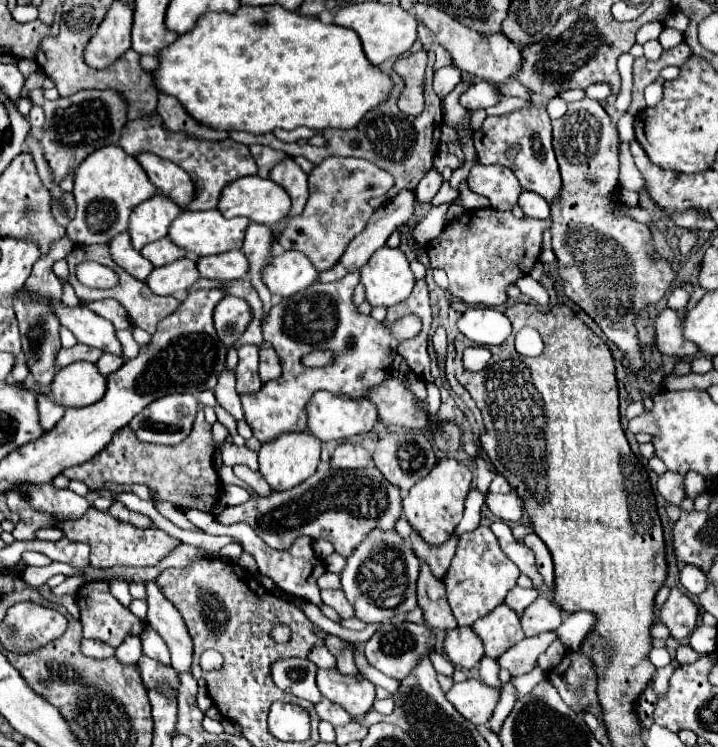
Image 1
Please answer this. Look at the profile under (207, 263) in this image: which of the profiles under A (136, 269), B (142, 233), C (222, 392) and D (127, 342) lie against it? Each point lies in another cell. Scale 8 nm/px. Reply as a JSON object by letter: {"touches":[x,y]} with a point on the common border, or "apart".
{"A":"apart","B":"apart","C":"apart","D":"apart"}

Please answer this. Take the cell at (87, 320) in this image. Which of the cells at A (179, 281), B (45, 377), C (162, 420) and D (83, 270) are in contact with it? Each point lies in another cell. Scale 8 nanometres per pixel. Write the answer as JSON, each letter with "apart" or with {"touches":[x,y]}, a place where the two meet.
{"A":"apart","B":{"touches":[52,310]},"C":"apart","D":"apart"}

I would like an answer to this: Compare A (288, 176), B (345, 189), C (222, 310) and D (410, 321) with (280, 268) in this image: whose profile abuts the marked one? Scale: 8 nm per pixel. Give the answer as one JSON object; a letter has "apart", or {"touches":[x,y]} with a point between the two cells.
{"A":"apart","B":{"touches":[307,258]},"C":"apart","D":{"touches":[301,290]}}

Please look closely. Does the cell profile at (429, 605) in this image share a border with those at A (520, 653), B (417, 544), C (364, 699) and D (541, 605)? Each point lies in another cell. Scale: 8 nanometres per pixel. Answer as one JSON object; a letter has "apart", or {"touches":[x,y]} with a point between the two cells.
{"A":"apart","B":{"touches":[431,569]},"C":"apart","D":"apart"}

